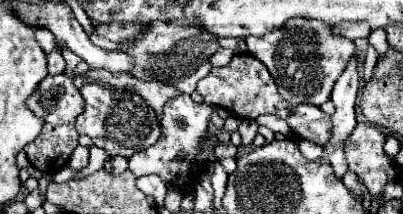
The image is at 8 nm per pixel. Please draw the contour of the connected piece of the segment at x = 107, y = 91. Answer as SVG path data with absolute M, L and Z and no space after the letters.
M99 82L85 84L81 94L85 98L85 110L75 120L75 128L79 134L87 134L95 146L105 148L109 154L131 158L135 152L153 146L161 136L157 114L141 96Z

